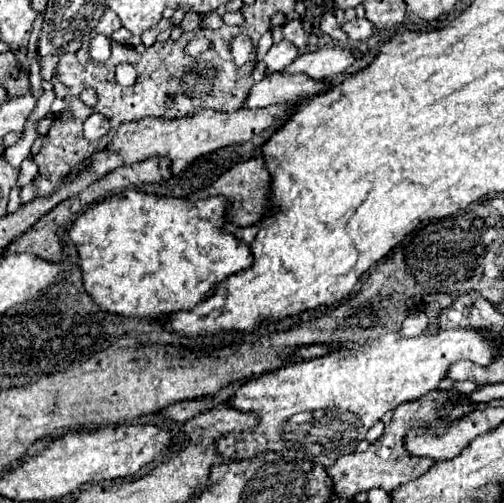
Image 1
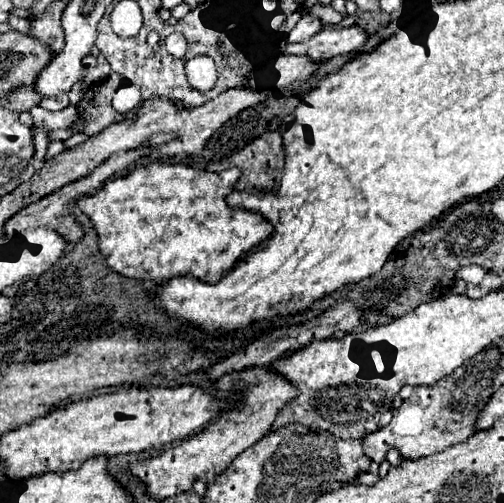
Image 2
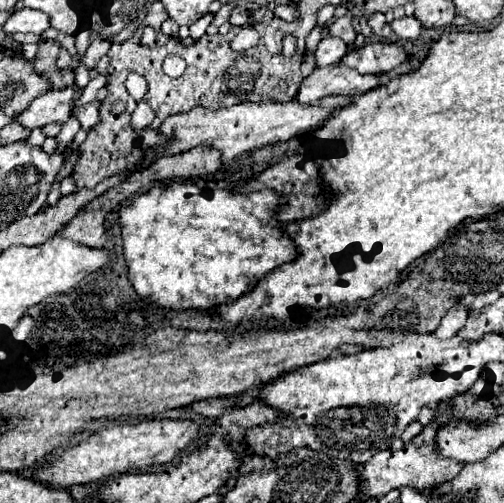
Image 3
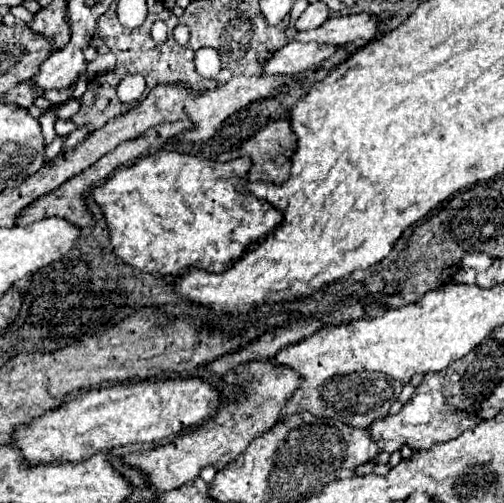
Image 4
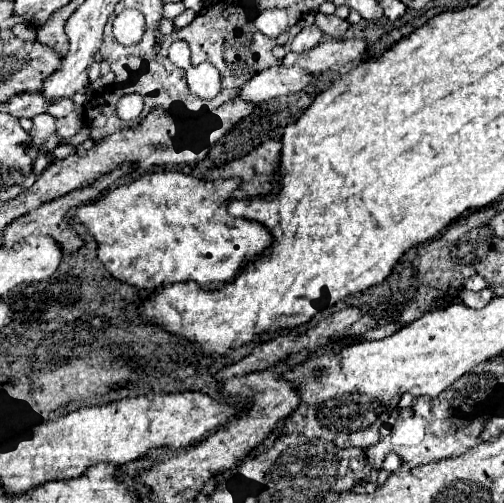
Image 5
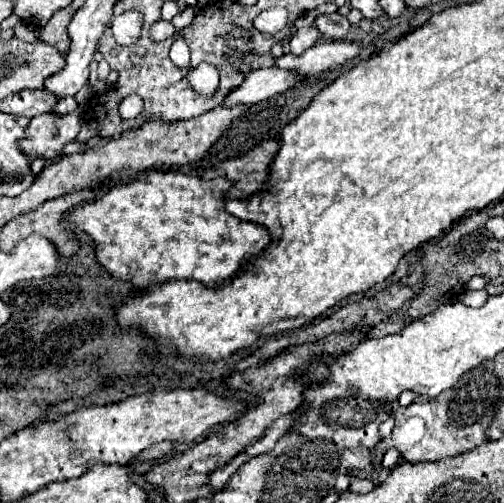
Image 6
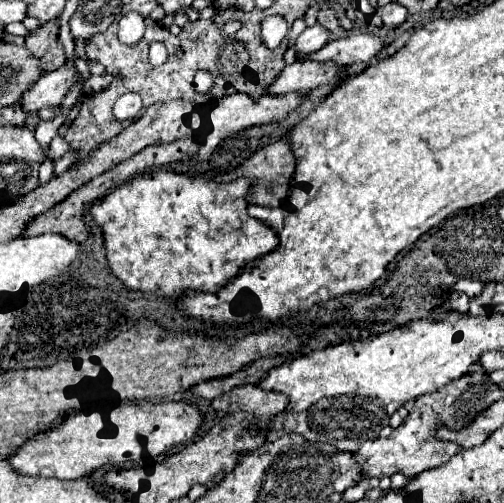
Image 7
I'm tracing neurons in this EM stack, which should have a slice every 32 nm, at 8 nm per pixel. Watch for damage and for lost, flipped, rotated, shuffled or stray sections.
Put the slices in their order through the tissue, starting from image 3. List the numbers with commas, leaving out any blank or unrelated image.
3, 1, 7, 4, 2, 5, 6

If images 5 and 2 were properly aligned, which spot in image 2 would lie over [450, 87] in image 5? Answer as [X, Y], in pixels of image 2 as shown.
[447, 76]

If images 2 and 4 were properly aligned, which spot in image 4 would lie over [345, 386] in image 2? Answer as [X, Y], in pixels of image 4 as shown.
[355, 373]

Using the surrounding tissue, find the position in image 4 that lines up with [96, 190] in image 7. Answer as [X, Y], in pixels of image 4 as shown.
[101, 172]

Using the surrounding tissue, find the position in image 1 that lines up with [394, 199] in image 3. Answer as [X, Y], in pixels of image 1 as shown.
[351, 202]

